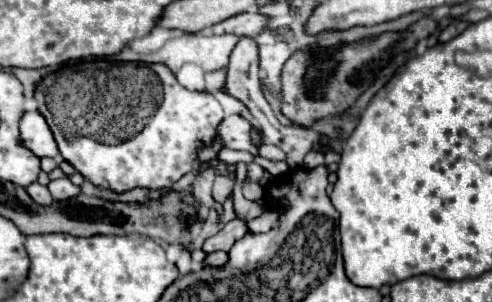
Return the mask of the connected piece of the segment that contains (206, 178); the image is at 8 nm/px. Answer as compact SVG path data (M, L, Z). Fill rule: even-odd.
M208 166L204 170L198 172L196 180L192 182L192 196L204 206L204 208L212 208L212 210L220 210L222 206L212 198L212 182L214 182L214 168Z

